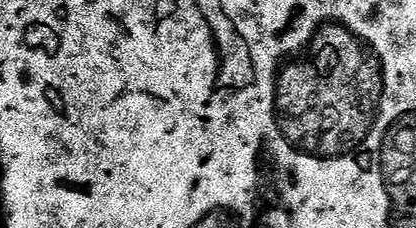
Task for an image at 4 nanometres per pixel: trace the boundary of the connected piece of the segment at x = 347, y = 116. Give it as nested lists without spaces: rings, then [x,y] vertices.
[[[323,18],[323,22],[315,22],[311,38],[307,38],[299,50],[287,50],[287,54],[275,62],[275,74],[271,74],[271,122],[275,122],[275,130],[279,130],[279,138],[283,138],[283,146],[287,146],[291,154],[299,154],[299,158],[311,158],[311,162],[343,162],[343,158],[359,158],[359,154],[367,150],[367,142],[371,142],[379,118],[383,118],[383,102],[387,102],[387,62],[383,62],[379,46],[375,46],[371,38],[363,38],[355,26],[347,26],[343,18]]]

